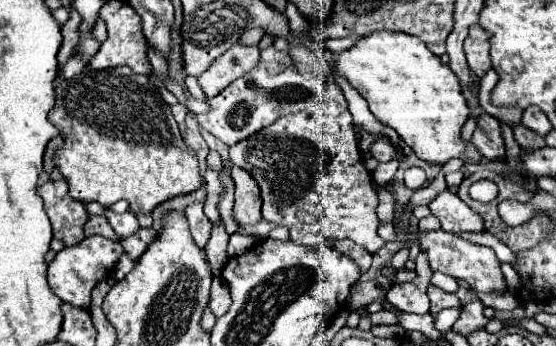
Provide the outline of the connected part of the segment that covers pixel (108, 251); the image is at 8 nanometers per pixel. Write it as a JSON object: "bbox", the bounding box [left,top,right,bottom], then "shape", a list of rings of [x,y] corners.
{"bbox":[48,235,122,309],"shape":[[[92,235],[92,237],[86,237],[82,243],[74,245],[74,247],[66,247],[62,249],[54,261],[48,265],[48,283],[50,283],[50,289],[64,301],[64,303],[70,303],[74,307],[82,307],[82,309],[88,309],[90,307],[90,293],[92,289],[104,279],[110,275],[112,267],[116,265],[118,257],[122,255],[122,245],[114,239],[106,239],[102,235]]]}

